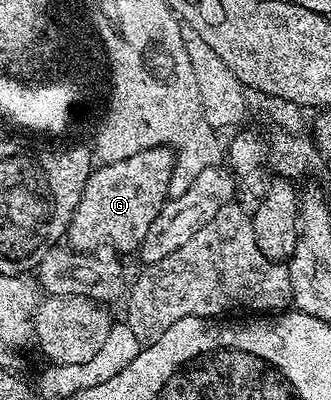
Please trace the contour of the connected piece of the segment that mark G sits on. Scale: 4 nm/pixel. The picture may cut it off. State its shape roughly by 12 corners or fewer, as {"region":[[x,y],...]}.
{"region":[[175,154],[100,163],[67,227],[76,252],[134,253]]}

